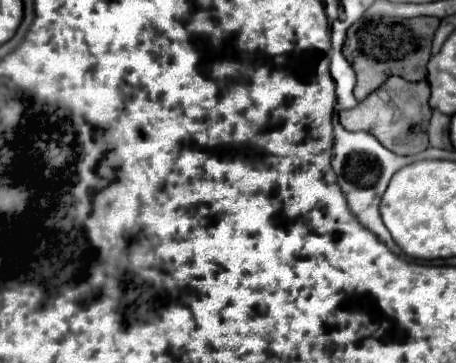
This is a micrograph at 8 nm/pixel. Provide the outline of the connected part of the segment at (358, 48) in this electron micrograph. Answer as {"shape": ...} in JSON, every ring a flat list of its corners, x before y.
{"shape":[[420,16,420,18,366,18,350,26,346,42,344,42,344,56,352,64,356,72,356,88,354,96,364,100,370,92,374,92,386,78,398,74,410,82,418,82,426,78,426,64,430,60,432,38,438,28,440,20,434,16]]}

